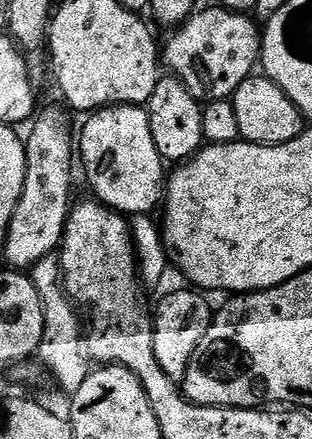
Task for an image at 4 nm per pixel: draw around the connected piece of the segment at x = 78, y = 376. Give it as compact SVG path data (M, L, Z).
M54 256L41 259L37 264L32 265L29 276L37 287L40 299L43 300L45 315L45 331L43 342L39 344L38 360L49 377L52 377L64 389L64 394L73 394L77 391L77 387L81 387L81 383L85 383L89 372L89 358L85 348L85 337L81 332L81 321L75 318L76 306L63 290L59 263Z

